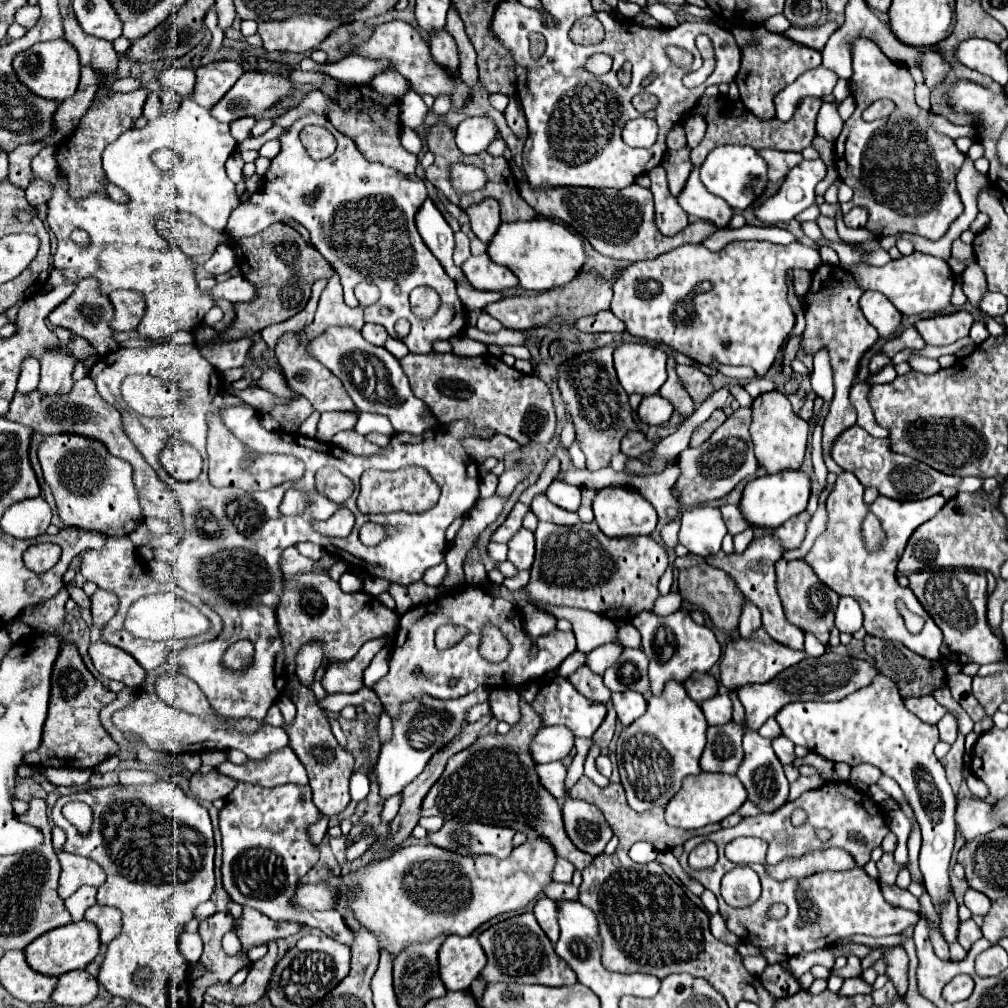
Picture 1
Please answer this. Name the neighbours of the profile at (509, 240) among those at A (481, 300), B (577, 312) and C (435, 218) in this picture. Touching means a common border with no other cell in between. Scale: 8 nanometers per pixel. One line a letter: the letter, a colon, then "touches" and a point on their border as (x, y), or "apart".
A: apart
B: touches (562, 286)
C: apart

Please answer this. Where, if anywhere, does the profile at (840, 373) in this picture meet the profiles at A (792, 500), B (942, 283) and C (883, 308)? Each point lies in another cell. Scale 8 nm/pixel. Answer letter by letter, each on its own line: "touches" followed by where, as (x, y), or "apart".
A: apart
B: touches (855, 279)
C: touches (865, 316)

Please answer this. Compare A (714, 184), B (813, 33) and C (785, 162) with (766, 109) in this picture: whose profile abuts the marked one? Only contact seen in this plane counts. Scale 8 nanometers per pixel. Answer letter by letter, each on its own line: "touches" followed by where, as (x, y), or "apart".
A: apart
B: touches (800, 44)
C: apart

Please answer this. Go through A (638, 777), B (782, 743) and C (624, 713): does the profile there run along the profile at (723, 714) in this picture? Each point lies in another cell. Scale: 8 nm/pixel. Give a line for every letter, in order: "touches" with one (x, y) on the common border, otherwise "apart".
A: touches (703, 715)
B: apart
C: apart

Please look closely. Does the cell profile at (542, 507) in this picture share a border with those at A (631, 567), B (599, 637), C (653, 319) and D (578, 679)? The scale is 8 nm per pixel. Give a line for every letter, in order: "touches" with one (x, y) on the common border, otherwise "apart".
A: touches (559, 524)
B: apart
C: apart
D: apart

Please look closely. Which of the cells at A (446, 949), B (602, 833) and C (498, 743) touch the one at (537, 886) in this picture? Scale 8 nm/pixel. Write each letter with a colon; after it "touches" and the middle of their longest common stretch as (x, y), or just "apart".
A: touches (459, 935)
B: apart
C: touches (549, 845)

